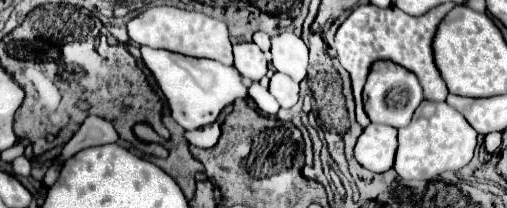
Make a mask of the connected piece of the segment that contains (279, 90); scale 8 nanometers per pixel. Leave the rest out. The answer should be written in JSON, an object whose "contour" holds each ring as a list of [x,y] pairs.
{"contour":[[[275,72],[269,80],[269,92],[277,98],[281,108],[291,108],[299,98],[299,84],[293,82],[287,74]]]}

